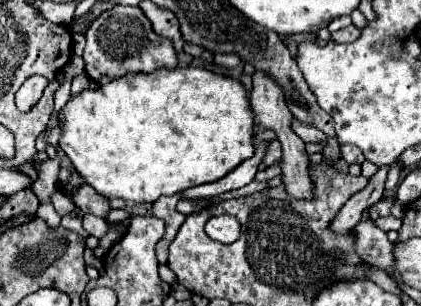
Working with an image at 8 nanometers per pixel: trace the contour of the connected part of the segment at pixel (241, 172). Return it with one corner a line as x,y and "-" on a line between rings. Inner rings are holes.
261,144
255,150
255,156
249,158
247,162
241,162
231,174
227,174
223,180
207,184
207,186
193,186
191,190
181,192
181,200
199,200
199,198
213,198
219,194
225,194
229,190
237,190
241,186
247,186
257,172
259,162
263,160
263,152
265,152
265,144

